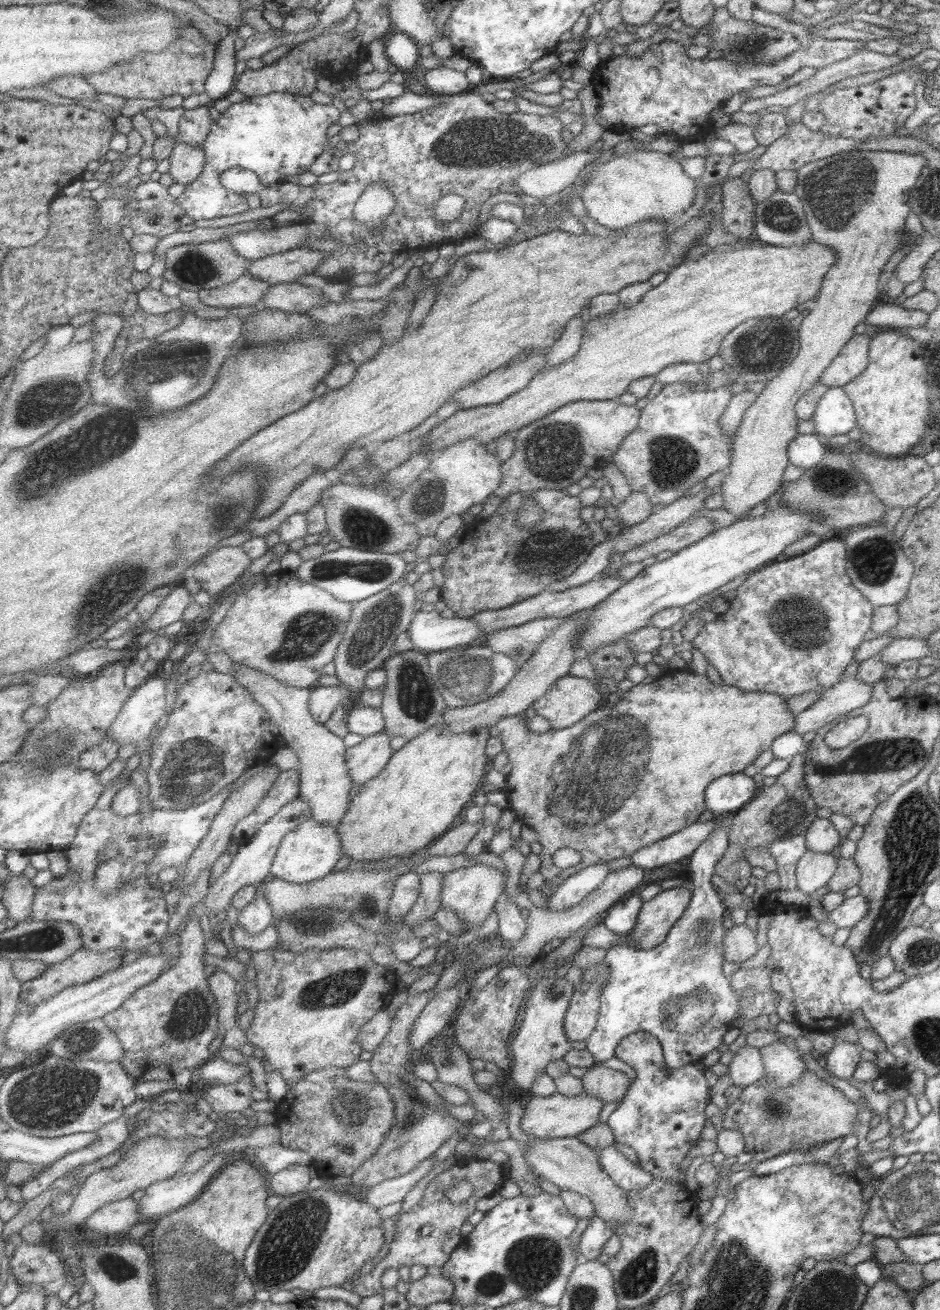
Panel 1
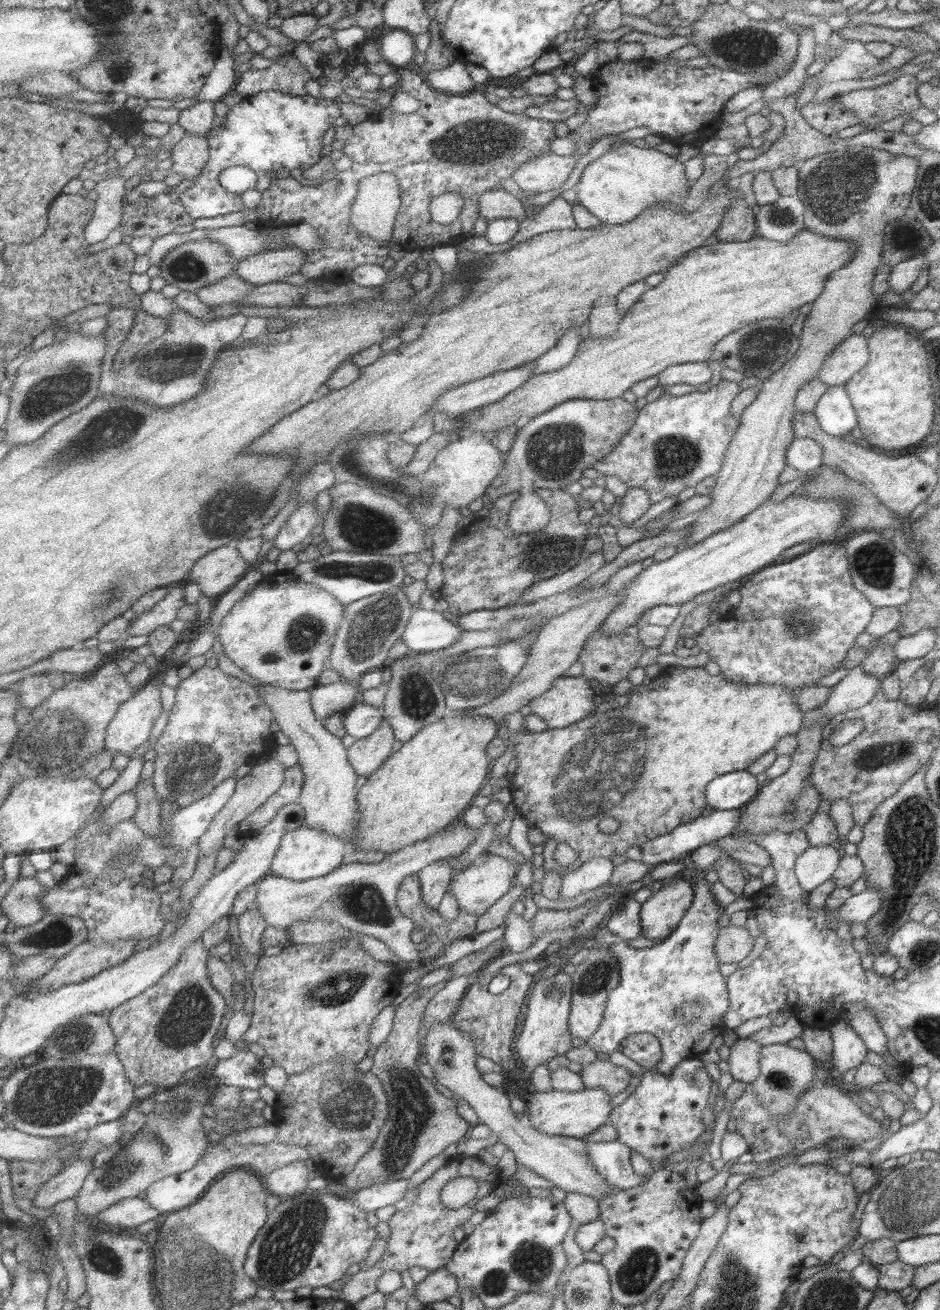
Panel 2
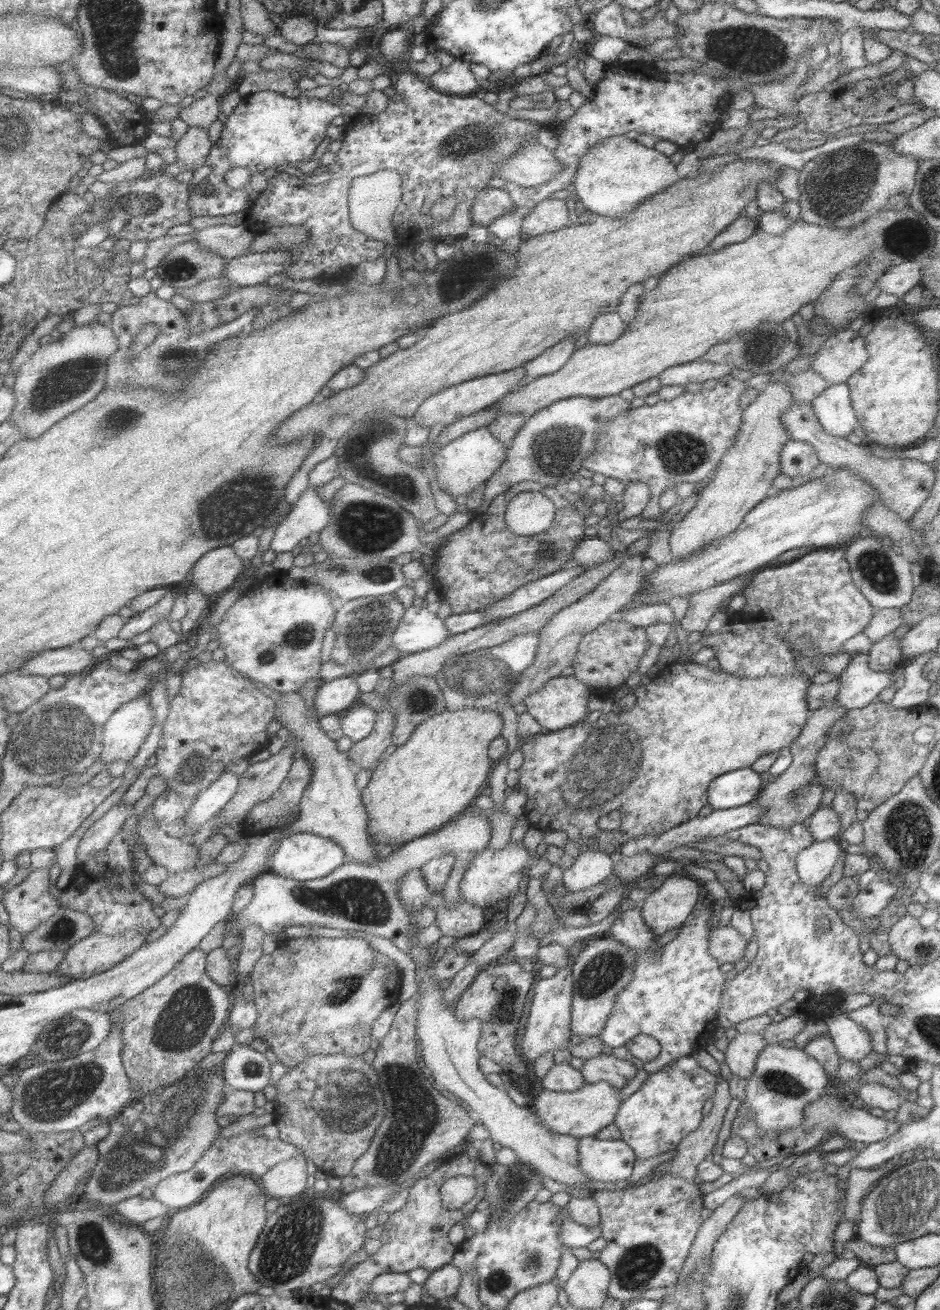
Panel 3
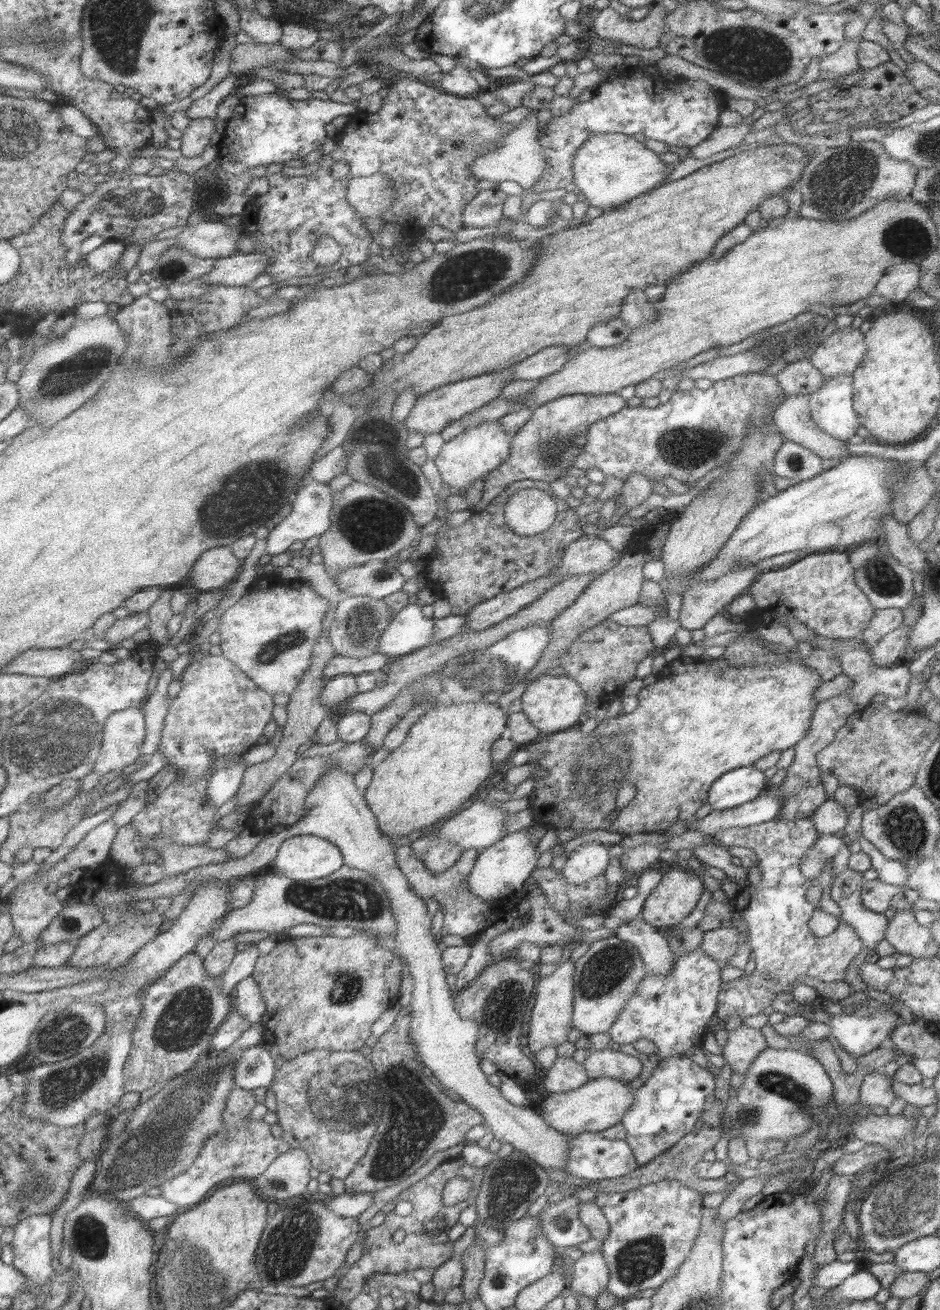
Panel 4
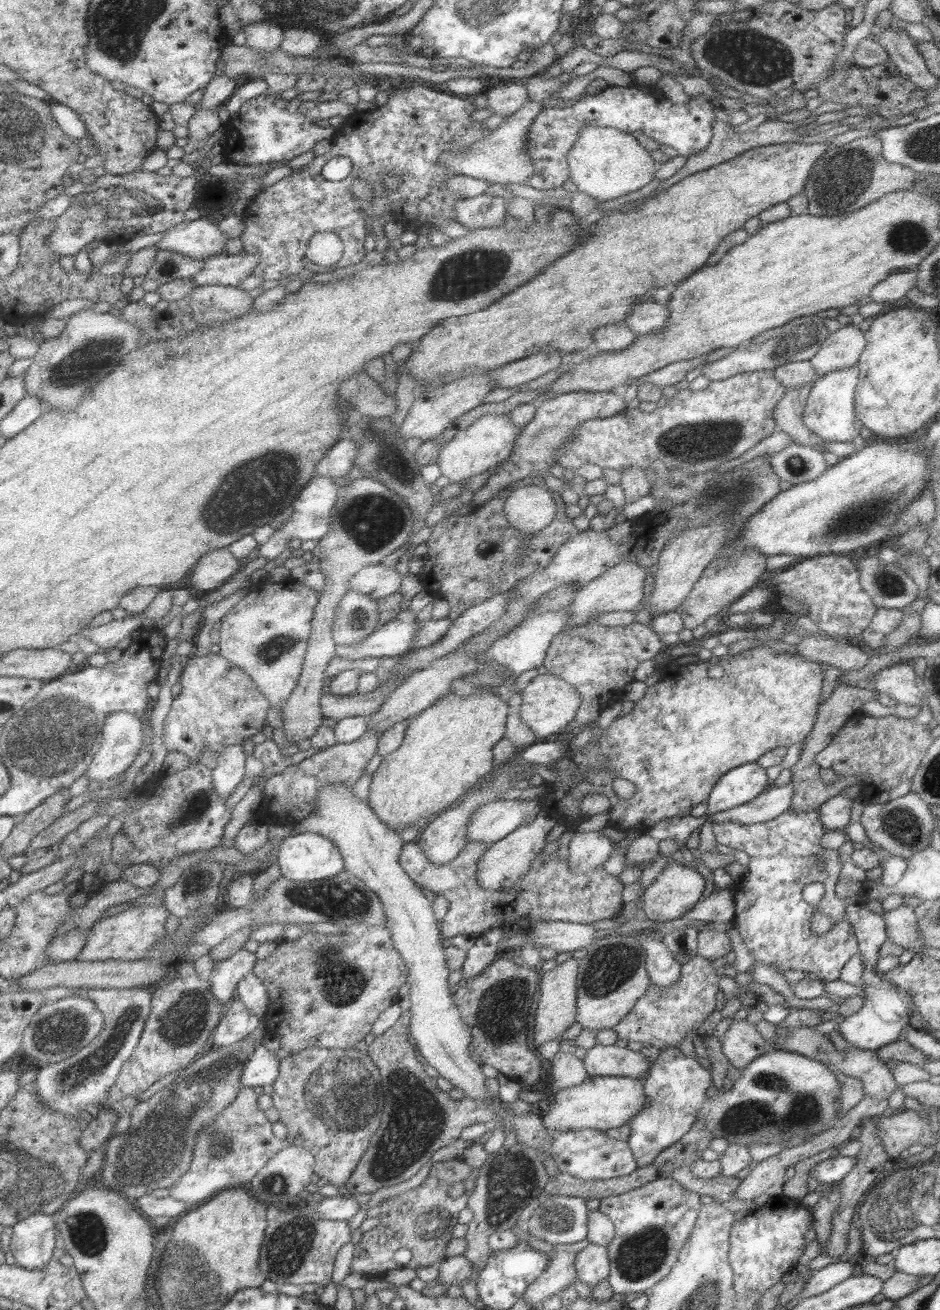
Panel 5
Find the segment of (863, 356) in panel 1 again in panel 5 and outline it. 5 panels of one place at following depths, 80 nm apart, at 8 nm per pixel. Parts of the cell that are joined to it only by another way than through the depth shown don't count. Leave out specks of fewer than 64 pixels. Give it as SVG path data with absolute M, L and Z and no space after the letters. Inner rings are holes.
M845 325L833 333L823 334L821 342L814 348L813 356L808 358L808 362L818 377L840 368L851 368L859 361L865 345L864 332L858 326Z

